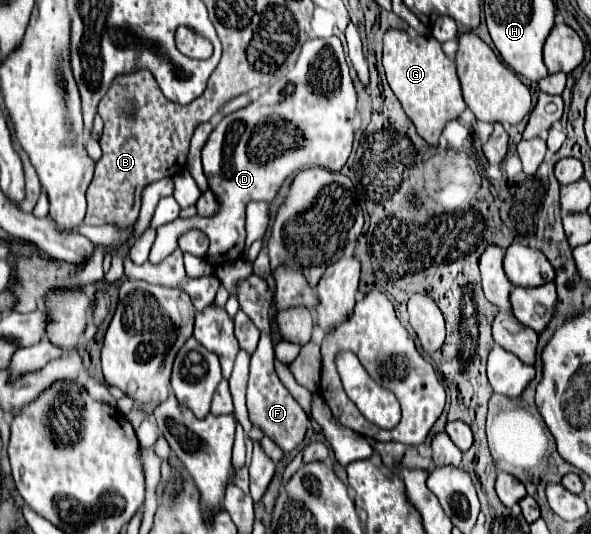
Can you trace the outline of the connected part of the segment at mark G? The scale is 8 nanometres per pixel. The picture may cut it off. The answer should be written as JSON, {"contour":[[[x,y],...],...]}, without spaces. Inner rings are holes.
{"contour":[[[389,29],[383,37],[383,67],[393,93],[399,97],[403,111],[411,117],[417,133],[433,147],[439,145],[439,135],[447,121],[457,119],[465,109],[455,63],[443,53],[441,43],[433,37],[409,37],[405,31]]]}

